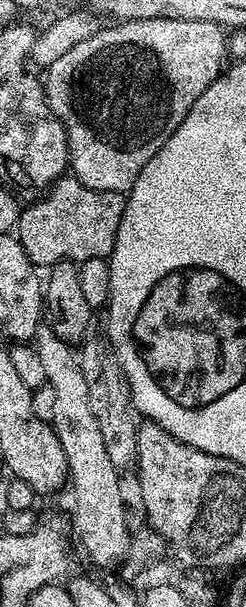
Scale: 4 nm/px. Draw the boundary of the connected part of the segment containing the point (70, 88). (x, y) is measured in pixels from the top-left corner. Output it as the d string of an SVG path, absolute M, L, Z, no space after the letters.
M130 18L117 21L112 25L116 26L105 25L86 40L82 40L82 44L74 44L74 48L70 48L70 52L66 52L66 56L51 59L47 63L49 78L47 81L50 83L50 101L54 116L58 116L60 123L66 128L68 165L71 173L79 182L86 184L86 188L124 194L131 190L134 180L138 180L138 172L142 172L142 168L146 168L150 156L154 156L154 152L158 152L158 148L162 148L162 144L166 144L168 137L176 131L178 124L182 124L182 120L186 120L186 116L194 108L194 100L198 100L198 96L202 96L202 92L206 92L206 88L210 88L210 84L214 84L214 80L220 77L230 58L230 38L225 27L202 20Z

